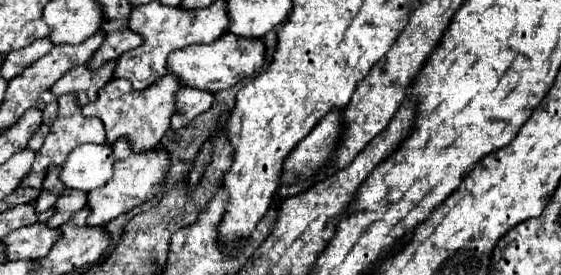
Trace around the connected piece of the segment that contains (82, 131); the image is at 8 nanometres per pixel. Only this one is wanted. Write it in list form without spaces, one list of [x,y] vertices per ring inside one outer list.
[[[65,94],[57,100],[59,114],[45,136],[45,142],[39,150],[41,156],[47,156],[51,164],[61,166],[67,154],[87,142],[105,144],[105,130],[101,120],[85,118],[73,94]]]

